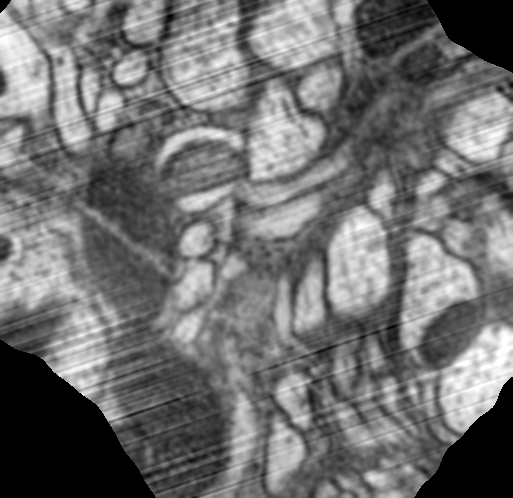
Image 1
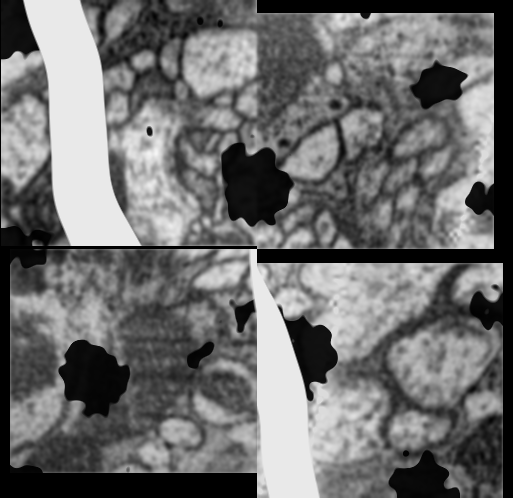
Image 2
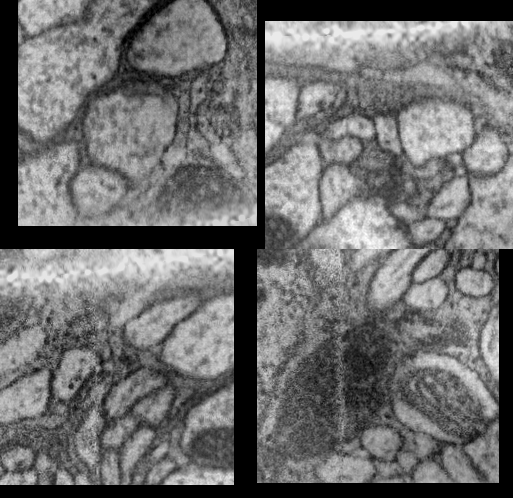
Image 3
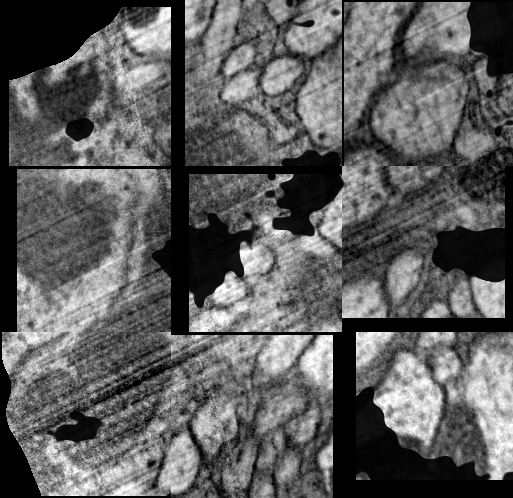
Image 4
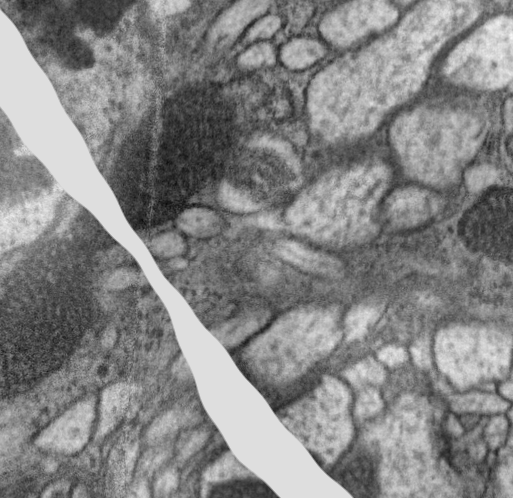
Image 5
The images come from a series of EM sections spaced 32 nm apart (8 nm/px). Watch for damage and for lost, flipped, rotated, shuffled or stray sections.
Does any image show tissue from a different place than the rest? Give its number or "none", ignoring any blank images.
none

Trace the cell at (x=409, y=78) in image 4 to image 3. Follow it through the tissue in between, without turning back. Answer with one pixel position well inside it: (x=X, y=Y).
(x=127, y=130)

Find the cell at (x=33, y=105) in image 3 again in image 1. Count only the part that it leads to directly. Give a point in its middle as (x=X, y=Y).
(x=202, y=63)

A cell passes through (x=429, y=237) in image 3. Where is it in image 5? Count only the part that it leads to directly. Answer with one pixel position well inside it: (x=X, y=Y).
(x=477, y=452)

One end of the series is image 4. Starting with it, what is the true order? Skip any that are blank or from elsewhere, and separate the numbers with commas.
4, 2, 5, 1, 3

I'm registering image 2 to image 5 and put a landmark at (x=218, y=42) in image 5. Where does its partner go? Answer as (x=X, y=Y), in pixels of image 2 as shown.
(x=174, y=266)

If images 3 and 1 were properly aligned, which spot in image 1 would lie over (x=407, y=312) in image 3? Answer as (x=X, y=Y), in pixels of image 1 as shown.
(x=110, y=140)

